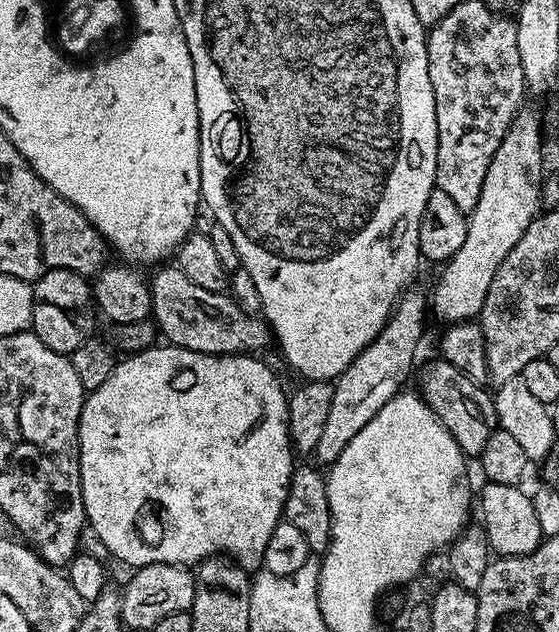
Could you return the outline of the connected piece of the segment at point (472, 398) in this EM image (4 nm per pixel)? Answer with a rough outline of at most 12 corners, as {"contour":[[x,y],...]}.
{"contour":[[442,357],[423,400],[464,456],[497,429],[492,392]]}

